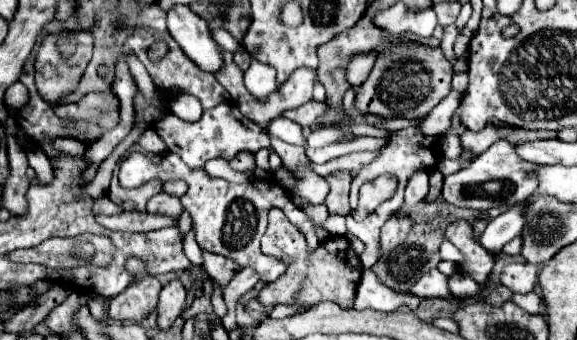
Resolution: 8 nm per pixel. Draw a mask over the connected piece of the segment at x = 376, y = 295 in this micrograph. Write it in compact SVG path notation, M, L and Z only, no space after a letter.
M366 268L362 274L362 282L358 286L358 294L356 294L356 302L354 308L358 310L378 310L378 312L394 312L398 306L406 304L412 310L418 306L420 298L418 296L402 296L394 290L390 290L388 286L384 286L376 274L372 272L372 268Z

